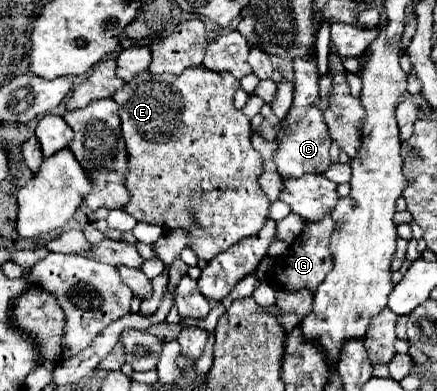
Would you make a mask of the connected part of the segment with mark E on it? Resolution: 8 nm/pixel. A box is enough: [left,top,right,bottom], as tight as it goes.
[113,66,269,260]

